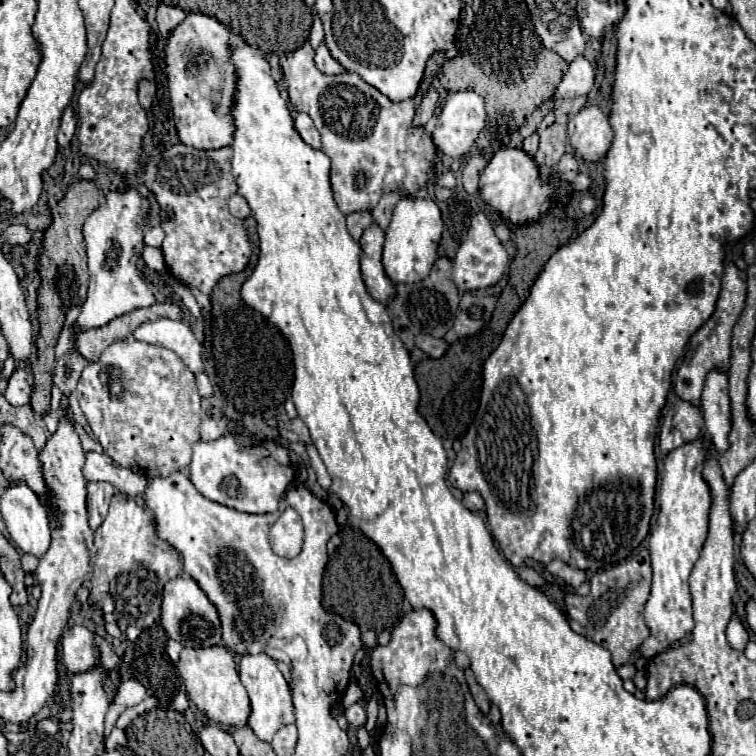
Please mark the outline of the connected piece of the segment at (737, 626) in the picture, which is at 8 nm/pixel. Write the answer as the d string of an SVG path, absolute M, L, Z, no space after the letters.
M733 611L733 617L731 617L729 625L727 625L725 635L727 635L727 643L729 643L729 647L735 649L735 651L743 651L745 645L749 643L749 631L747 631L745 625L739 621L737 611Z

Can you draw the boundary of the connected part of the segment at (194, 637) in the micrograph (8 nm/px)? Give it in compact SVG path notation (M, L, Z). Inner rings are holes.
M185 573L171 579L163 589L163 605L161 605L161 625L167 631L167 635L175 641L179 641L183 647L215 647L221 645L221 621L217 607L207 599L203 589L197 585L197 581Z

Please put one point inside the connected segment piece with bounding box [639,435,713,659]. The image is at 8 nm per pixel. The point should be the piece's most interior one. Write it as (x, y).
(674, 545)

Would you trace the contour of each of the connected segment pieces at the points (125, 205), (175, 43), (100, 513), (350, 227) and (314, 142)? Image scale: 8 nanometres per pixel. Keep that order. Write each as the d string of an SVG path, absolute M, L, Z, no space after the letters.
M135 189L127 191L111 191L105 197L105 203L97 207L83 225L83 237L87 243L87 257L89 257L89 293L87 301L81 307L79 317L71 325L71 353L77 353L75 349L75 335L93 329L103 327L111 319L125 315L139 307L151 307L155 305L155 295L145 285L145 281L137 273L137 259L141 257L141 251L145 247L143 235L149 227L149 201L141 197Z
M191 13L187 19L171 31L171 37L165 43L165 63L167 63L167 79L171 93L171 107L175 115L175 125L179 139L195 149L221 149L229 147L233 141L233 125L231 125L231 105L235 91L235 69L227 61L227 41L231 33L213 17L203 13Z
M87 483L87 513L89 513L89 525L91 529L97 529L103 523L103 517L107 515L109 501L115 493L115 487L111 483Z
M351 213L351 215L347 215L347 231L351 233L351 237L353 237L355 241L361 239L363 231L365 231L371 223L373 223L371 213Z
M297 113L295 115L295 129L299 131L299 135L303 137L303 141L315 149L321 149L321 135L317 131L317 127L313 125L311 117L307 113Z

